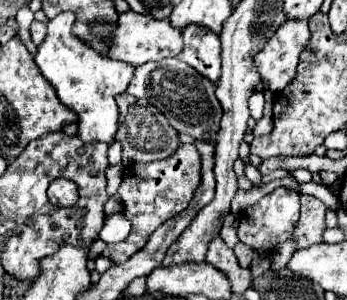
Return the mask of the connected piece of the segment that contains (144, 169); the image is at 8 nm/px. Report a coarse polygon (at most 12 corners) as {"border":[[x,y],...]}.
{"border":[[201,154],[129,164],[119,196],[131,234],[103,256],[125,262],[191,202]]}

